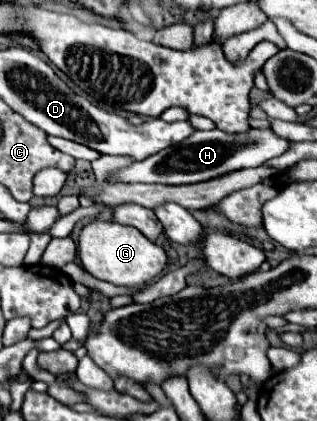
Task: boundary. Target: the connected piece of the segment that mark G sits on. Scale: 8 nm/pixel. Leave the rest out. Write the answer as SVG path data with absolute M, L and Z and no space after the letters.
M92 220L90 224L84 226L78 240L78 256L82 266L98 280L126 288L144 288L168 264L168 256L164 248L150 242L136 228L122 226L118 222L100 222L100 220Z

